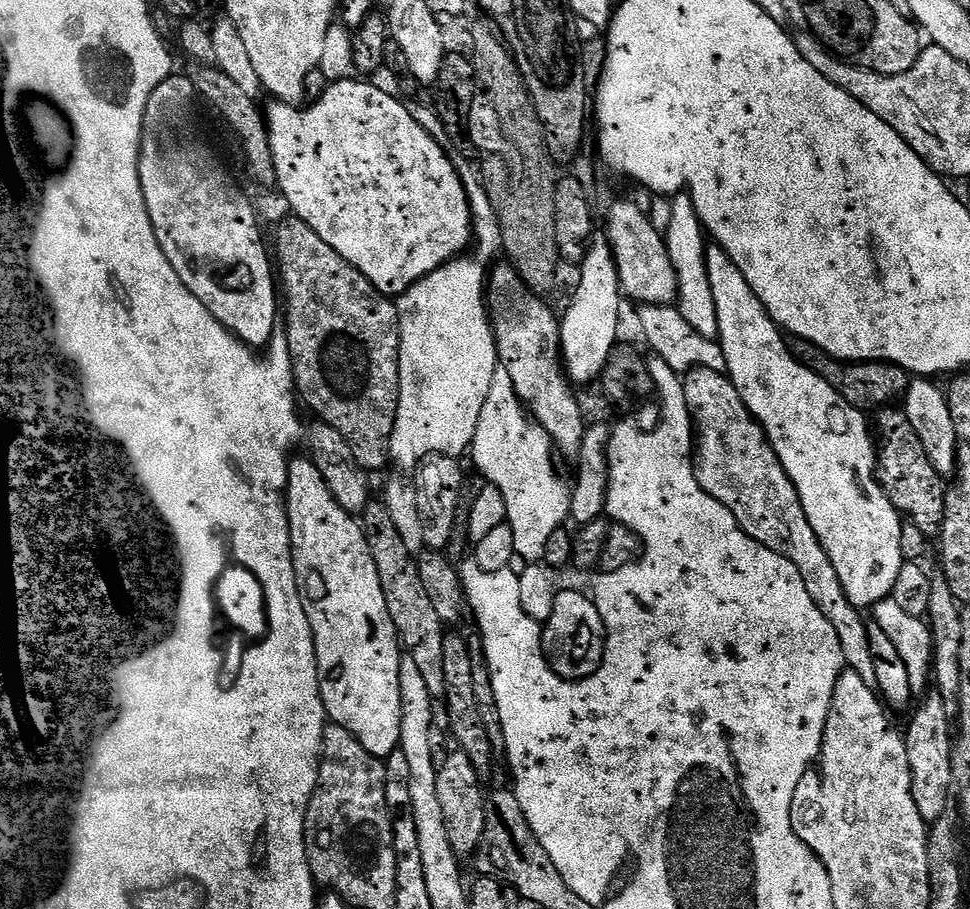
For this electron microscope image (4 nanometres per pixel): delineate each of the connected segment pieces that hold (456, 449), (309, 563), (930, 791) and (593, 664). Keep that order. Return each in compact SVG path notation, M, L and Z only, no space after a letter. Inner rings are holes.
M465 175L463 181L472 215L474 247L470 254L449 260L418 283L411 284L395 301L400 313L400 397L390 460L393 465L396 463L409 470L423 464L429 456L439 454L460 458L463 452L465 455L471 449L478 430L478 418L482 418L482 406L486 403L486 394L490 394L490 382L498 367L496 339L492 335L490 313L486 307L486 281L497 259L495 256L499 257L502 252L498 214L494 214L494 206L490 206L490 198L479 175Z
M311 458L293 459L289 463L286 507L292 539L292 565L296 571L300 601L304 603L306 618L310 622L318 682L327 719L350 730L350 734L354 734L354 738L358 738L370 754L387 758L400 746L402 712L398 674L402 645L396 637L390 610L386 610L386 594L382 594L378 566L374 566L361 521L334 502L334 494L330 494L318 466L314 466Z
M938 694L925 695L919 704L920 709L913 714L912 721L908 724L908 732L903 733L903 738L910 766L910 786L914 794L914 806L918 806L918 814L922 814L925 824L931 826L942 818L942 814L950 810L954 728L953 725L948 725L951 724L950 718Z
M557 591L554 598L554 611L550 618L542 626L542 656L555 675L564 680L585 680L587 676L593 676L604 661L604 623L596 609L595 599L591 595L583 596L580 592Z

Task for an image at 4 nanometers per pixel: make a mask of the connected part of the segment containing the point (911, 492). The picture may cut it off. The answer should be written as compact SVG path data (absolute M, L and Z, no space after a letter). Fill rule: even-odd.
M889 406L879 409L874 416L874 443L876 445L876 472L880 487L888 495L896 511L907 523L918 526L929 538L940 535L944 524L944 497L946 482L931 465L921 439L914 432L903 407Z

